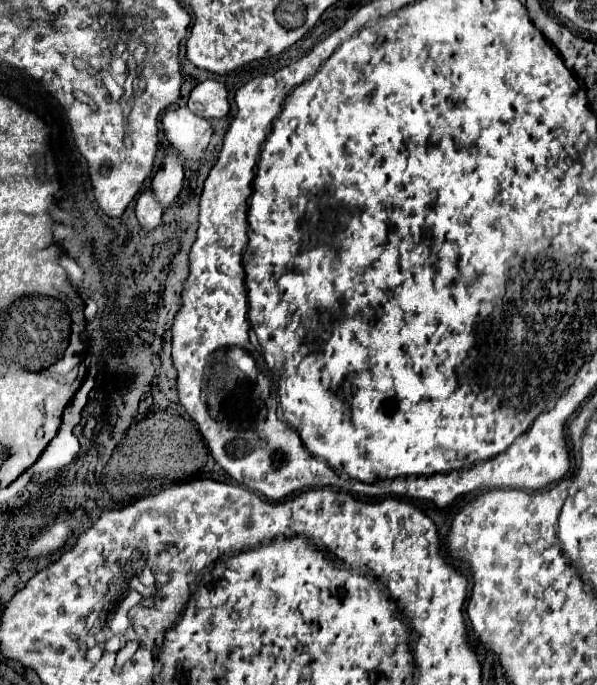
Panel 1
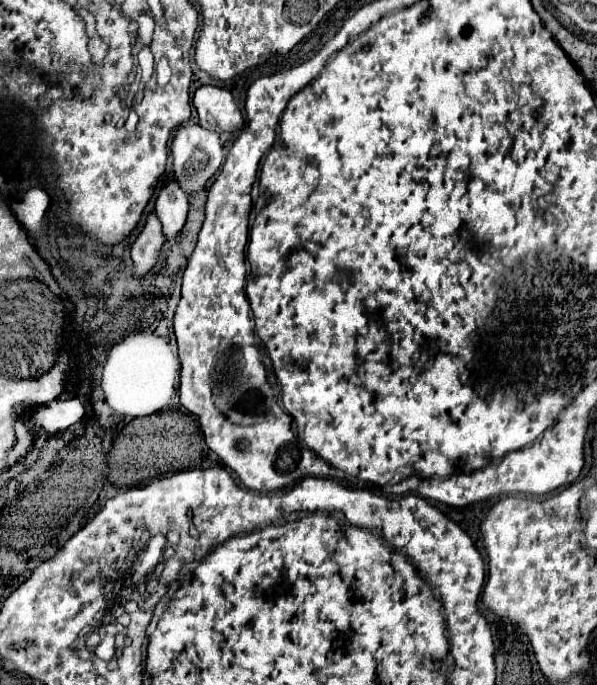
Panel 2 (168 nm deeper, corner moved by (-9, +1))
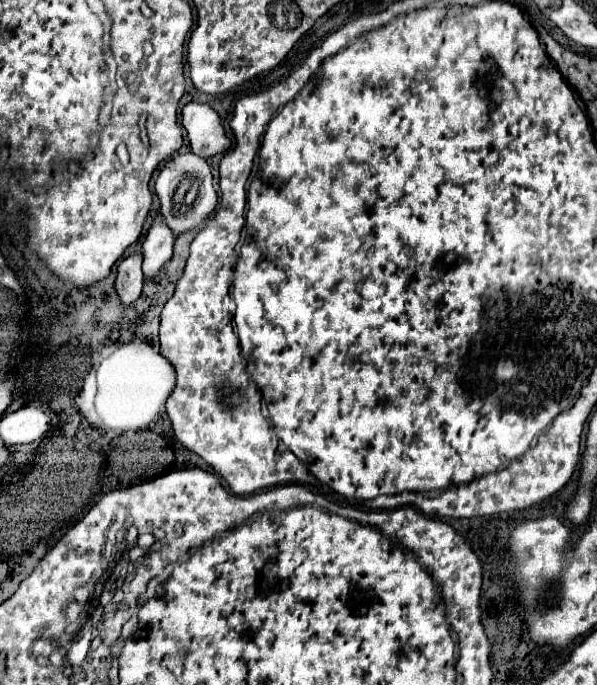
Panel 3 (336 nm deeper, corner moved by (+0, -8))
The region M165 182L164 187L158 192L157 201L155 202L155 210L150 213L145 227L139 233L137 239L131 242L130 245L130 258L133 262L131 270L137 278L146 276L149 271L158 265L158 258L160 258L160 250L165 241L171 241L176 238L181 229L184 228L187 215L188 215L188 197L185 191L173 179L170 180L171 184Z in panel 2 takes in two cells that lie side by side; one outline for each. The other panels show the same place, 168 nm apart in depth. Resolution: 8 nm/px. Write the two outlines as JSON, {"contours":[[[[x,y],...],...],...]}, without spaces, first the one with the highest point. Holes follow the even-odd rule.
{"contours":[[[[171,179],[171,184],[167,183],[165,182],[164,187],[158,192],[154,213],[161,223],[164,239],[171,241],[185,226],[189,198],[176,181]]],[[[152,212],[148,216],[142,232],[130,245],[130,258],[134,267],[131,270],[137,278],[146,276],[154,266],[158,265],[160,250],[166,241],[163,237],[161,223],[158,222],[155,213]]]]}

